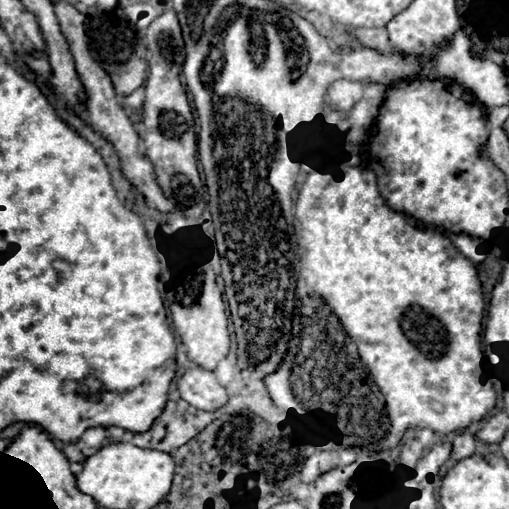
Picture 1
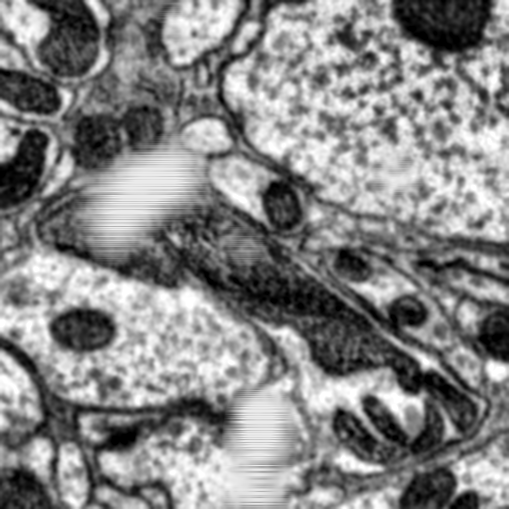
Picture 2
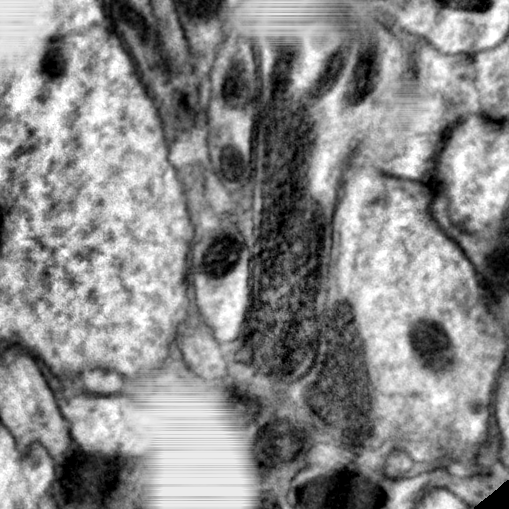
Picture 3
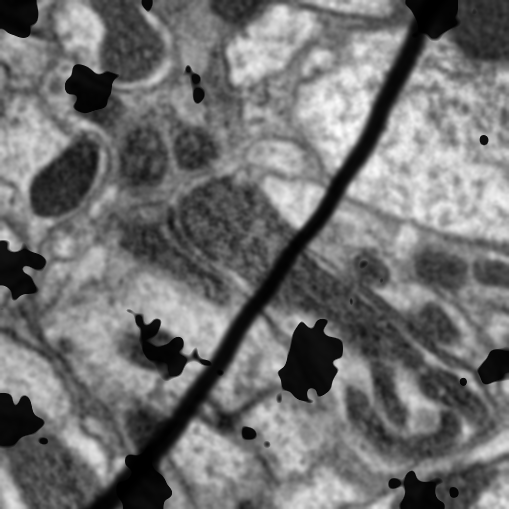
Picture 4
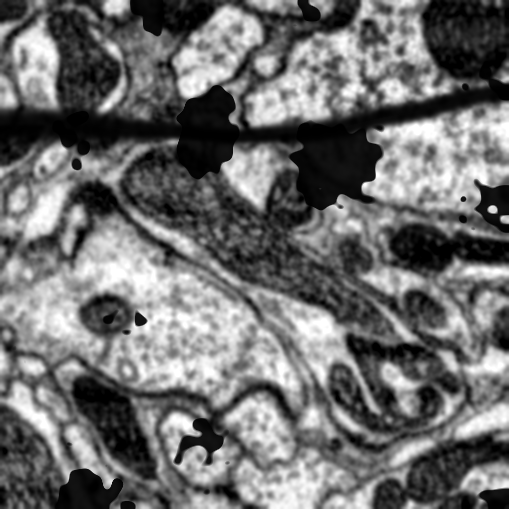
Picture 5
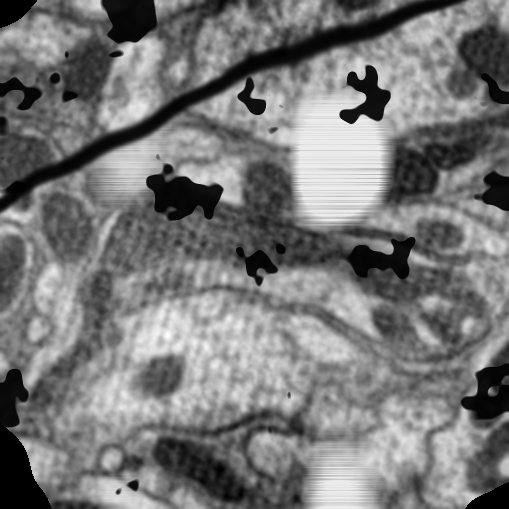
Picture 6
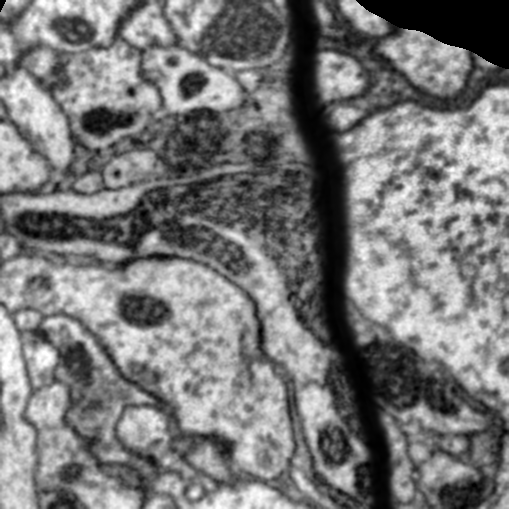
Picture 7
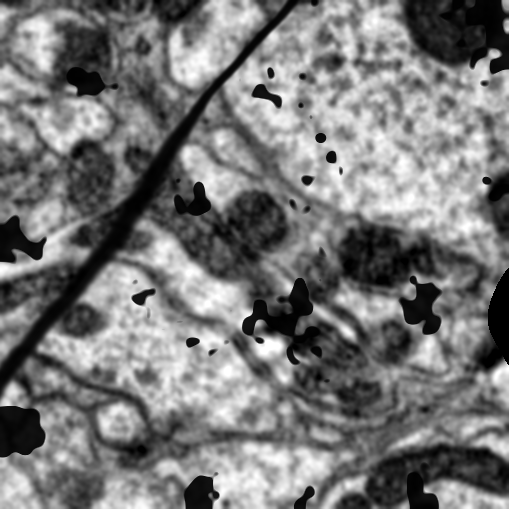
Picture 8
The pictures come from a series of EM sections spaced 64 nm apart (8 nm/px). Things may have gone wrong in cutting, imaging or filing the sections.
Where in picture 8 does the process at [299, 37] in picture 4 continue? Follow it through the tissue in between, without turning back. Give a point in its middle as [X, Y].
[204, 46]

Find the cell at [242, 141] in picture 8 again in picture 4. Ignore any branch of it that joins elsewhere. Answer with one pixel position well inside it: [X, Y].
[285, 157]

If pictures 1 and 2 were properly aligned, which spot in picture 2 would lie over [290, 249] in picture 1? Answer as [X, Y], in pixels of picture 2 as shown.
[230, 298]

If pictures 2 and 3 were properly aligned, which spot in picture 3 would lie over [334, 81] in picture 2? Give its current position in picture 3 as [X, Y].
[88, 286]

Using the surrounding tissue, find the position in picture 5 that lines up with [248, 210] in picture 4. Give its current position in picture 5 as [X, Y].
[200, 184]

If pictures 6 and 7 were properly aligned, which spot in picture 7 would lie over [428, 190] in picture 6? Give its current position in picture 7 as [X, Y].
[397, 407]

